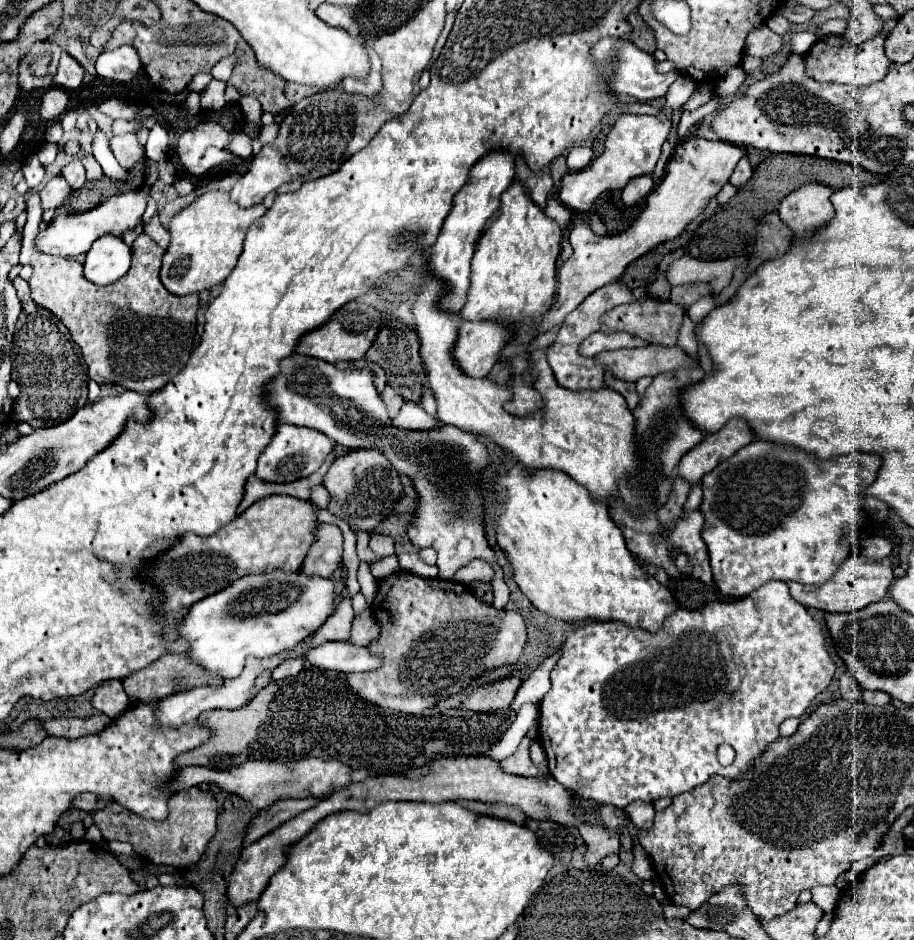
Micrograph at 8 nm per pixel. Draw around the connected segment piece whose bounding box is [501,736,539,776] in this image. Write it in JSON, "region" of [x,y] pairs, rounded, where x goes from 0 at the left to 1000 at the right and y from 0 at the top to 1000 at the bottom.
{"region":[[[572,785],[572,789],[568,791],[566,800],[553,809],[548,809],[548,817],[557,823],[566,823],[566,826],[590,826],[588,815],[581,811],[579,806],[579,796],[583,791],[583,785]]]}

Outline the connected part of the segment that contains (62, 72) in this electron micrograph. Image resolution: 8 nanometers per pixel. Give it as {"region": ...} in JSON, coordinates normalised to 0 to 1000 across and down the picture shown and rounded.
{"region":[[[69,55],[67,66],[65,66],[65,74],[62,74],[60,83],[58,83],[60,91],[71,94],[71,96],[86,94],[89,87],[91,87],[91,81],[93,81],[93,74],[89,72],[89,68],[84,64],[80,64],[73,55]]]}

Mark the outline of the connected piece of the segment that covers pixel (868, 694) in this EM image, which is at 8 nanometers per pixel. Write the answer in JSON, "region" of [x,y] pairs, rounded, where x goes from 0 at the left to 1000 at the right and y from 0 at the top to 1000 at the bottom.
{"region":[[[946,734],[944,736],[944,745],[953,751],[970,751],[975,749],[975,740],[970,740],[968,736],[953,736],[953,734]]]}

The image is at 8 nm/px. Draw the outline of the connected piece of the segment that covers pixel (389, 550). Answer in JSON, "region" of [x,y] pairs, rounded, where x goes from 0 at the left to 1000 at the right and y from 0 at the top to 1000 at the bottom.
{"region":[[[408,570],[404,574],[404,583],[412,589],[412,591],[426,591],[430,589],[430,574],[426,570]]]}

